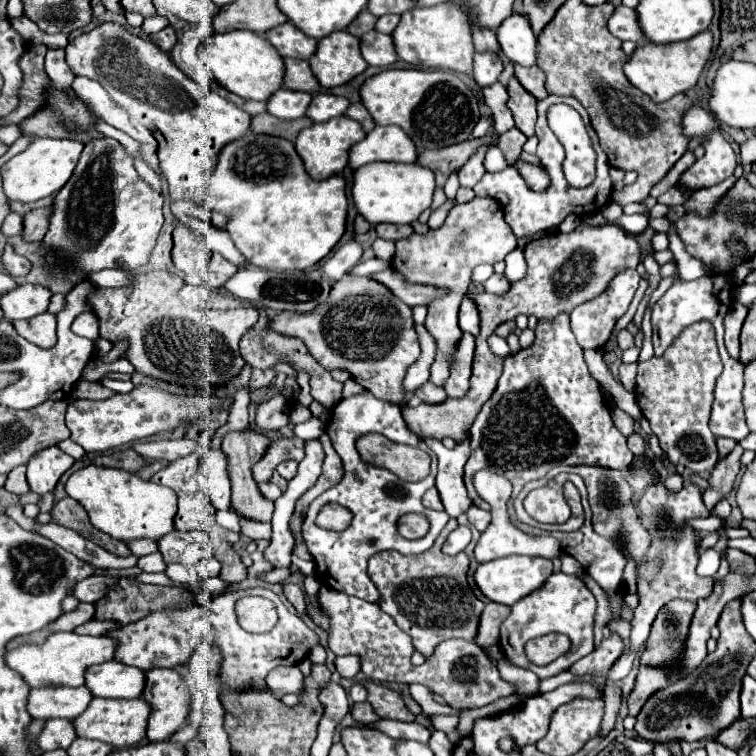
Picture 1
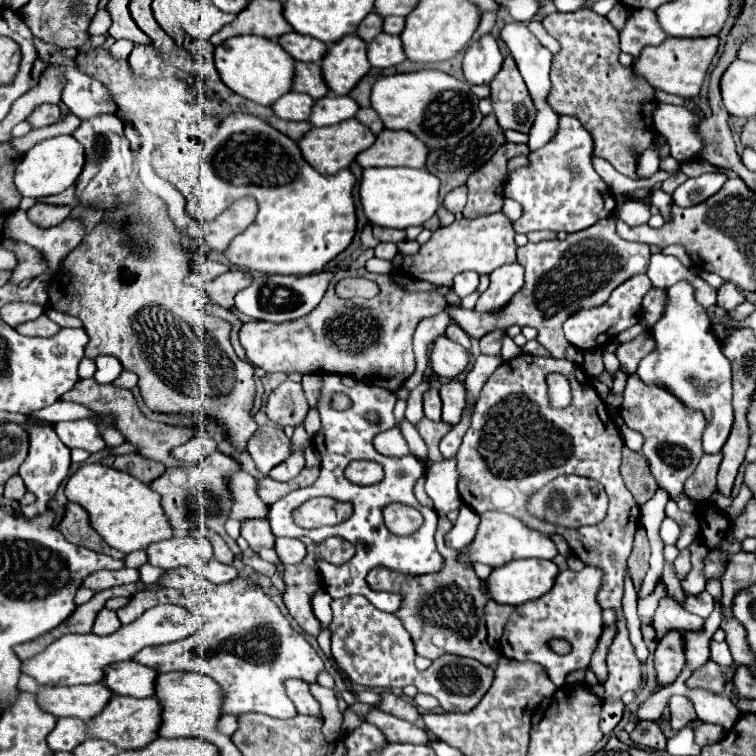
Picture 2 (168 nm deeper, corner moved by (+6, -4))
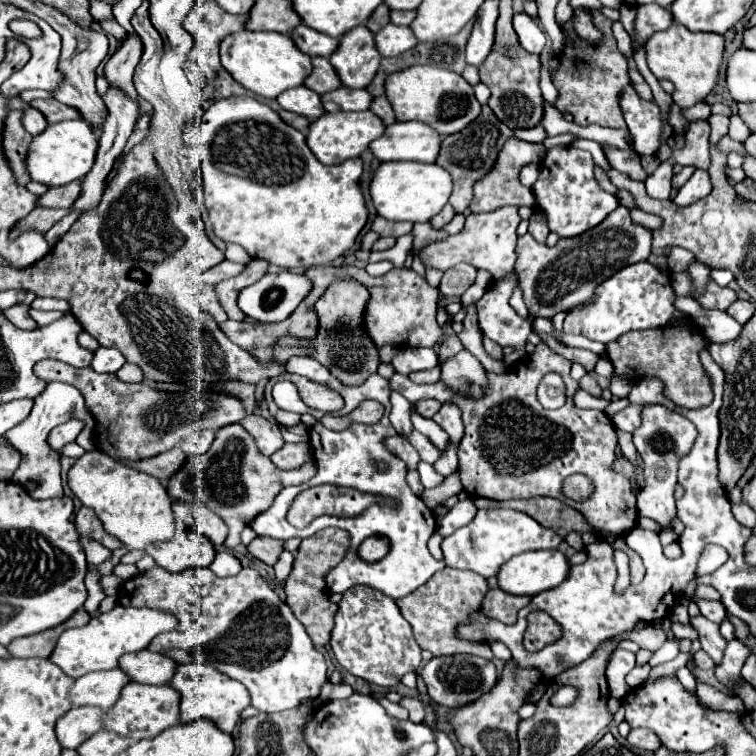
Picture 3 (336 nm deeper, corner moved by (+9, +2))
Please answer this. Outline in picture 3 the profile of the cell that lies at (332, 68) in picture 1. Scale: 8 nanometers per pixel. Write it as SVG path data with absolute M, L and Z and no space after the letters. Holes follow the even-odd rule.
M357 26L341 36L337 50L331 54L331 64L347 88L365 88L379 68L379 52L373 36L365 26Z

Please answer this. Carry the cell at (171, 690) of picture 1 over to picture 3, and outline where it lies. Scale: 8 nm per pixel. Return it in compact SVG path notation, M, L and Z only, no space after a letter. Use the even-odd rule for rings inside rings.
M205 664L177 666L169 686L175 688L181 696L181 714L179 714L181 724L193 722L197 718L209 718L219 730L233 734L233 728L239 722L239 712L249 706L249 694L241 682L235 682L233 678L229 678Z

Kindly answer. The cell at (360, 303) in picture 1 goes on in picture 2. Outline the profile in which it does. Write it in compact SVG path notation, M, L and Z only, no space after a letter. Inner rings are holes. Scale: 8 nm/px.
M340 268L340 270L336 270L332 280L342 280L346 276L370 278L378 284L380 292L370 300L366 300L366 298L342 300L342 298L334 296L334 282L332 282L328 286L322 302L308 316L302 316L300 320L292 320L292 322L284 322L284 324L252 320L252 322L244 324L240 328L240 344L246 350L248 360L254 366L264 368L266 372L286 372L286 374L292 374L292 372L300 372L300 374L332 372L334 374L336 372L342 376L352 374L352 378L358 382L376 384L376 386L382 386L390 392L400 388L414 372L412 336L414 336L418 322L442 312L446 308L446 298L440 292L408 292L400 284L396 284L390 274L372 274L366 268L358 268L358 270L342 270Z

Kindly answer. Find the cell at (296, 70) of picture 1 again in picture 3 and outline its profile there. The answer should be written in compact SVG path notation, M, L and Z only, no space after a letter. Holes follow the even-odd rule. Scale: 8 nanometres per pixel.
M315 56L315 58L311 58L311 62L313 62L313 72L305 78L307 88L315 90L317 94L325 94L325 92L331 92L341 86L337 72L329 64L329 58Z

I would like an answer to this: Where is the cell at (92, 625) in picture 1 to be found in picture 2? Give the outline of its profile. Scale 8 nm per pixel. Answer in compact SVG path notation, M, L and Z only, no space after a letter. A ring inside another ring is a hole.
M102 608L100 614L96 616L96 622L94 622L92 632L104 636L104 634L112 634L112 632L116 632L116 628L120 628L120 620L118 620L118 616L116 616L116 610Z

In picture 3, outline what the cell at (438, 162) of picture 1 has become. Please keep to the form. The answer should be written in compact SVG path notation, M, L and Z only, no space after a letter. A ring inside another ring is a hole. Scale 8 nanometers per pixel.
M483 106L483 112L479 114L479 118L475 118L465 130L443 138L441 152L435 160L435 164L445 168L453 178L453 192L451 192L449 202L455 208L455 212L463 212L469 206L469 202L473 198L473 184L491 170L503 142L509 136L513 136L513 130L509 126L505 126L503 122L499 122L489 106ZM483 142L485 142L485 162L483 162Z

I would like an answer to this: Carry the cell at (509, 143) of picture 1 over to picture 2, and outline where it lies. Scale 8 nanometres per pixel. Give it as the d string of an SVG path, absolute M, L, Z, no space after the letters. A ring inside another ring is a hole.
M506 142L504 148L498 148L496 156L478 168L468 178L468 204L462 212L464 218L478 218L486 214L494 214L502 210L504 204L504 180L506 180L506 164L514 156L528 156L530 148L524 144Z

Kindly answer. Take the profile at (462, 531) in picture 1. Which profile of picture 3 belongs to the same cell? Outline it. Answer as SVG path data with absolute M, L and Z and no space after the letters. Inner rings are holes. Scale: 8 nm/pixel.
M467 496L465 500L459 500L459 502L439 520L437 532L439 532L443 538L447 538L447 536L453 534L455 530L467 526L467 524L475 518L475 512L477 512L477 508L475 508L475 502L473 502L471 496Z

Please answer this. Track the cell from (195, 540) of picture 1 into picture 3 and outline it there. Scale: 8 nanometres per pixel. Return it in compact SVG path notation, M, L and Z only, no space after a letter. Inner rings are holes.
M195 530L175 532L171 540L153 542L145 548L145 552L157 562L157 566L181 572L185 568L205 568L215 558L215 546L203 534Z

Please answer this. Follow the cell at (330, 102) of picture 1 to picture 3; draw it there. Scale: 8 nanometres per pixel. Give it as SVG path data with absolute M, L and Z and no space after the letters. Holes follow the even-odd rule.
M339 86L333 92L321 96L321 102L327 112L349 112L349 110L367 110L371 104L371 94L367 90L353 90Z

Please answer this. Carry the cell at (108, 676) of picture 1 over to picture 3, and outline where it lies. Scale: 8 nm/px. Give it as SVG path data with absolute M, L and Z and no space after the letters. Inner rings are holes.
M141 650L137 654L123 654L119 668L125 670L125 674L129 674L133 682L161 686L169 682L175 666L177 664L163 654Z

